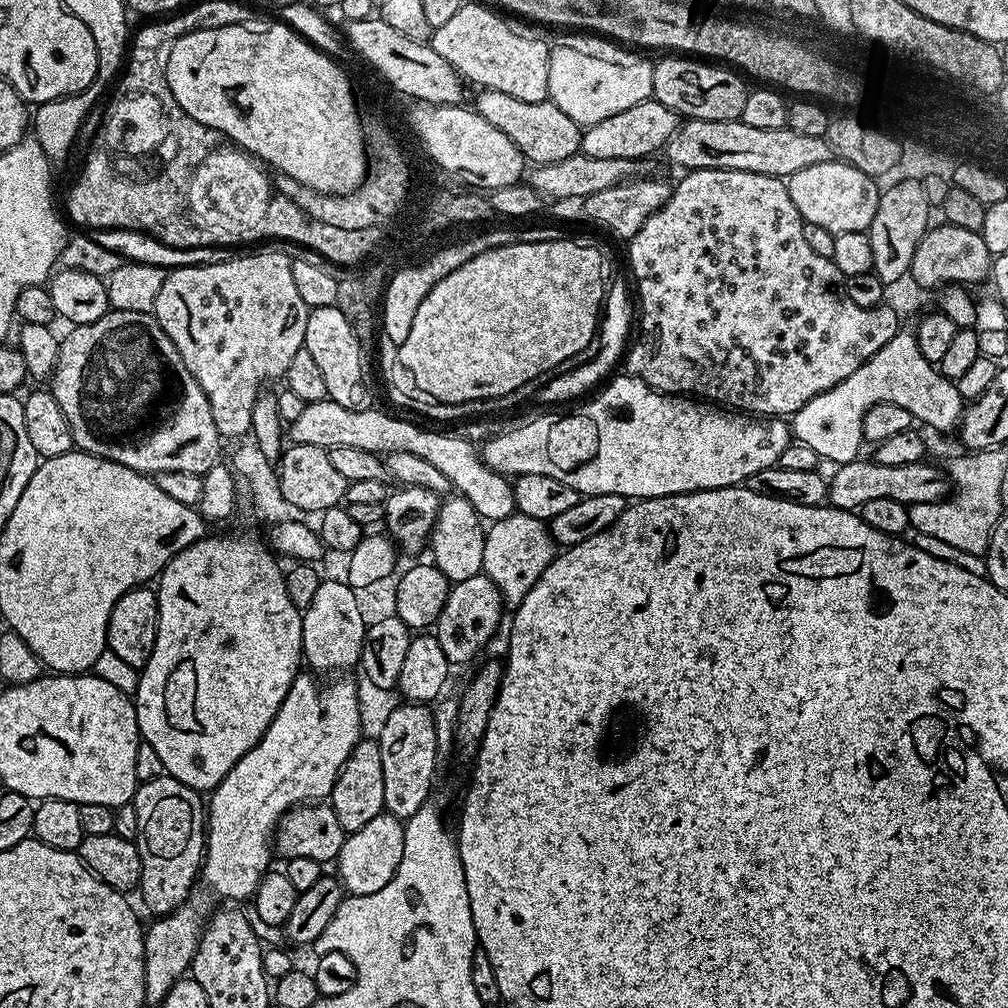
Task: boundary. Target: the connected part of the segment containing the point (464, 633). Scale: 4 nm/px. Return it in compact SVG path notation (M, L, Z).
M481 574L455 581L448 589L446 606L442 606L442 614L434 625L434 634L446 653L449 665L470 663L491 642L504 611L506 605L500 598L498 586L494 586L489 576Z

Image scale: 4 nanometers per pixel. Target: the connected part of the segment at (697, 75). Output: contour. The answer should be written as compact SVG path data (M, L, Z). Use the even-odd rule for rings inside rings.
M684 54L665 56L665 60L657 59L652 65L652 96L662 106L693 120L739 120L750 91L739 71Z

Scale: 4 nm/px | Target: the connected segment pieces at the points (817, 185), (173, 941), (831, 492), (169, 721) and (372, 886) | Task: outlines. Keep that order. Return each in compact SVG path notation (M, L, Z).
M828 160L818 166L806 166L806 170L798 170L798 174L787 177L788 193L794 198L794 206L798 206L803 220L814 226L826 226L826 230L837 232L867 232L870 222L874 218L874 210L878 210L881 185L873 177L867 176L862 170L858 170L853 164Z
M185 902L181 908L175 908L168 915L153 919L152 925L147 925L144 933L144 999L149 1005L159 1006L162 998L166 998L170 986L174 986L174 982L191 969L192 959L198 950L200 933L204 931L206 923L206 911L204 912L203 906L192 903Z
M857 458L839 465L836 473L828 480L827 503L833 508L840 508L843 512L856 512L866 502L877 498L894 498L894 502L906 505L934 504L945 499L950 484L945 473L940 472L929 462L911 464L910 466L882 466L875 458Z
M212 534L205 535L203 540L194 542L186 550L182 550L168 565L165 566L164 571L158 577L158 585L155 589L156 601L158 602L158 634L154 642L154 650L150 654L150 658L146 662L146 666L140 672L140 681L134 693L134 703L136 706L136 717L138 718L138 726L140 727L140 735L143 743L154 746L154 751L158 753L158 758L162 758L162 766L165 773L172 776L178 782L182 782L186 786L195 788L201 794L211 793L213 788L217 788L222 782L222 778L226 778L226 774L230 774L230 770L238 762L238 758L242 758L249 752L254 745L256 745L262 737L266 734L266 730L270 726L270 722L274 722L274 714L278 714L278 706L282 706L282 702L286 698L286 694L290 690L290 686L294 682L294 678L301 671L302 657L304 655L304 647L302 646L302 612L294 606L294 602L290 602L290 594L286 594L286 582L284 581L284 572L280 568L281 561L274 555L271 547L267 543L264 544L260 540L255 540L252 536L212 536Z
M382 811L378 818L366 822L362 830L347 833L344 845L338 857L340 872L338 879L347 895L361 896L374 894L396 876L398 862L402 862L402 846L404 845L405 821L394 818L390 813Z

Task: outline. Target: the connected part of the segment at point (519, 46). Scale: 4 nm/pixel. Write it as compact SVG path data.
M465 2L443 26L432 30L430 43L438 58L450 62L452 69L469 85L477 84L477 89L493 88L522 102L548 99L549 41L511 28L498 13L491 12L484 4Z

